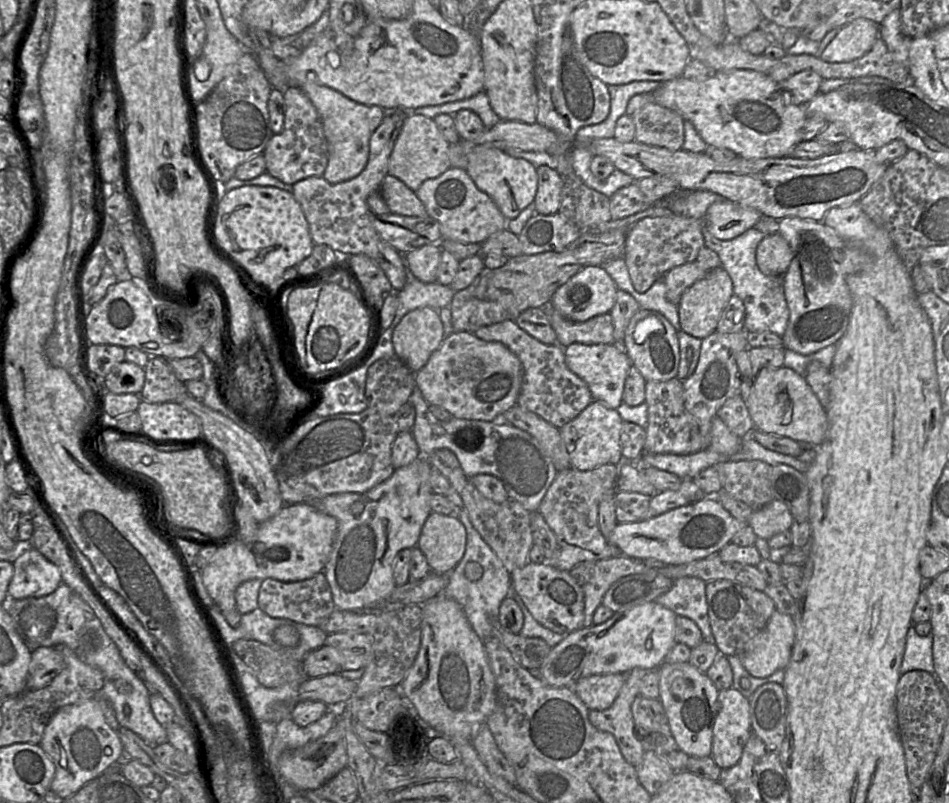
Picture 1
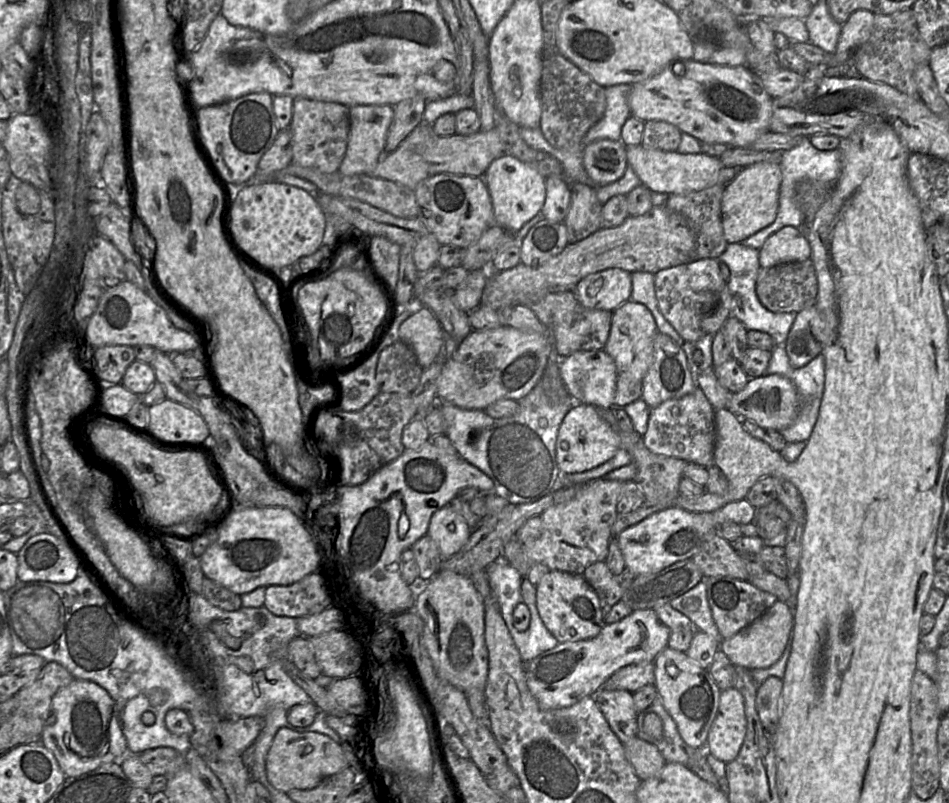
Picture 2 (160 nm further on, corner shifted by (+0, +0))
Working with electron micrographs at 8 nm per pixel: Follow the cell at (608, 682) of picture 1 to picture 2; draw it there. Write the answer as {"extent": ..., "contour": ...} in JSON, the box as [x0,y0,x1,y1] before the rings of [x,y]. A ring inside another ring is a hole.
{"extent":[602,662,654,692],"contour":[[[641,662],[622,667],[613,673],[602,685],[606,690],[636,692],[648,684],[654,684],[654,662]]]}

